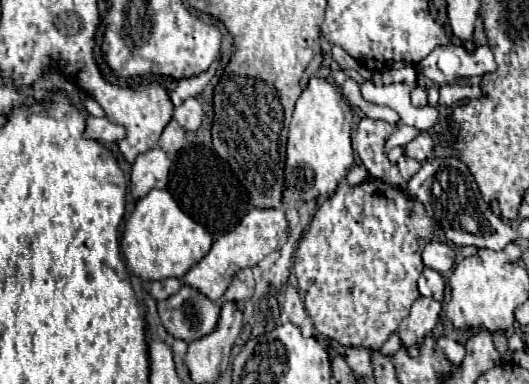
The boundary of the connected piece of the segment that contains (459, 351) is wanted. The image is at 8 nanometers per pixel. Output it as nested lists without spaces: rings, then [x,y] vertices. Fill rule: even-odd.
[[[445,336],[437,339],[435,346],[437,352],[446,357],[452,364],[459,366],[466,354],[465,348],[462,344],[451,340]]]

